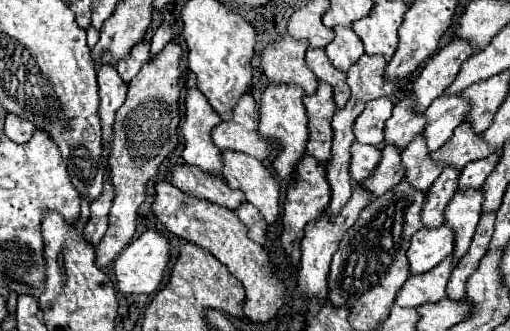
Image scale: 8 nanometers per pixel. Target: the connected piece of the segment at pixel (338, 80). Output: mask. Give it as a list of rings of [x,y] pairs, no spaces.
[[[319,48],[319,50],[307,50],[305,54],[305,62],[307,66],[311,68],[311,72],[321,80],[321,82],[327,82],[333,86],[333,98],[335,98],[335,104],[337,108],[343,108],[347,104],[347,98],[351,94],[349,86],[347,86],[347,74],[339,72],[327,58],[325,50]]]

